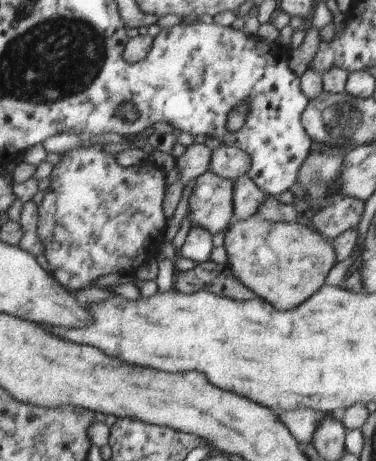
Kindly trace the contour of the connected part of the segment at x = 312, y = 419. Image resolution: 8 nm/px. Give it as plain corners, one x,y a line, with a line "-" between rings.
293,410
293,412
279,412
277,420
286,426
294,439
301,445
311,445
311,436
315,428
319,428
321,418
333,418
327,412
311,412
311,410

